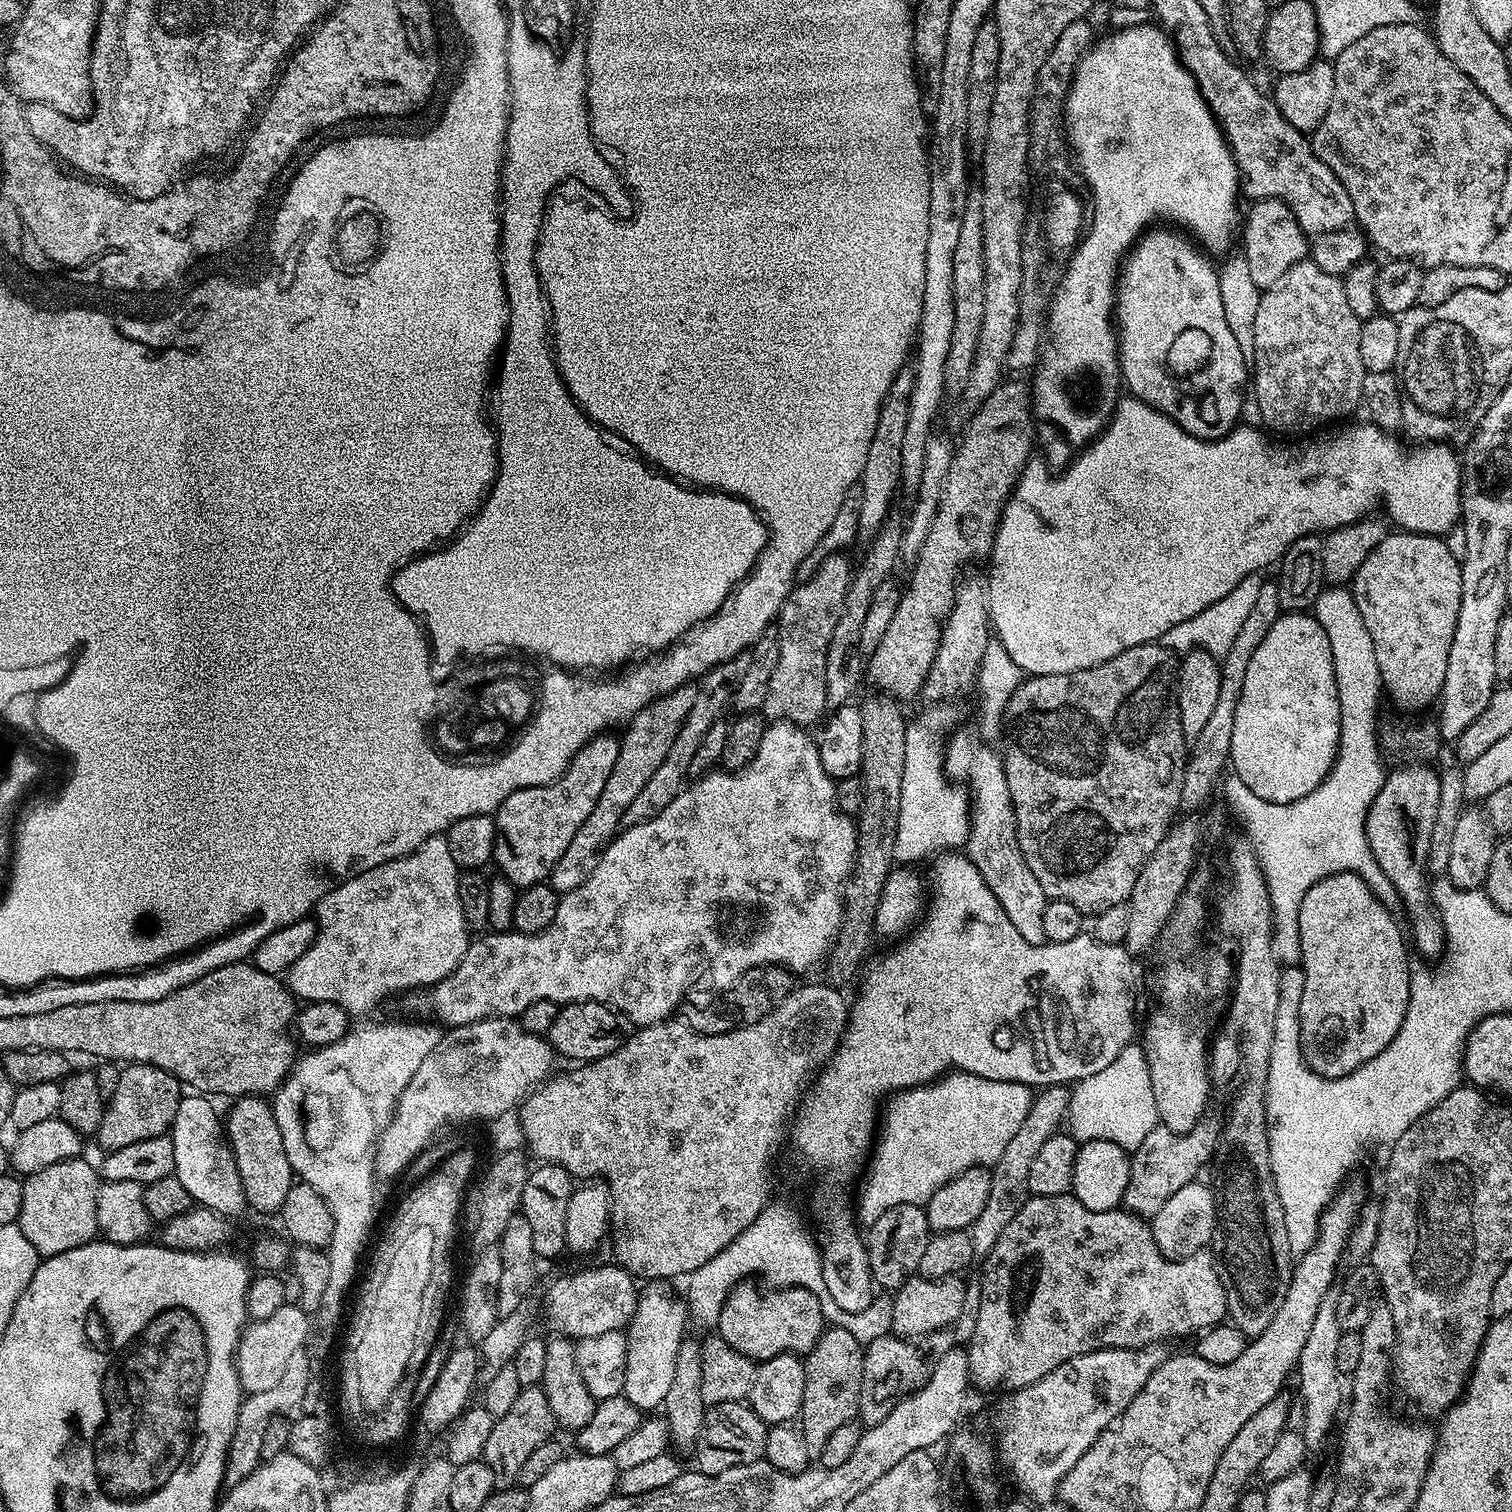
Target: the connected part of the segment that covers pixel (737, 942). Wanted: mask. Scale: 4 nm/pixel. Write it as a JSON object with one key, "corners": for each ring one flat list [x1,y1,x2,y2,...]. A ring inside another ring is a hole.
{"corners":[[776,722,765,727,758,754,741,772,713,770,689,783,686,790,681,790,674,802,670,802,670,806,662,810,662,814,641,824,625,827,600,855,600,861,596,863,591,874,575,885,571,889,573,892,560,896,554,922,550,922,544,932,489,931,484,934,488,936,481,940,473,939,462,962,458,962,451,974,431,988,412,990,403,997,405,1010,417,1012,420,1015,417,1017,431,1018,441,1025,457,1028,479,1020,519,1017,520,1012,530,1006,530,1002,539,1000,549,1000,561,1006,577,1004,579,1000,593,1000,627,1016,633,1025,647,1026,669,1019,675,1013,672,1011,679,1006,680,999,687,992,694,991,699,984,704,992,724,992,731,984,733,987,740,977,748,973,750,964,754,968,779,966,787,968,793,974,818,967,823,962,824,955,833,951,842,927,844,883,852,875,858,859,858,824,853,817,851,820,848,816,839,816,840,808,836,805,837,781,828,776,826,770,822,770,822,758,816,749,817,741,813,737,811,740,804,732,807,731,801,725,787,722],[748,952,756,952,752,961,748,961]]}

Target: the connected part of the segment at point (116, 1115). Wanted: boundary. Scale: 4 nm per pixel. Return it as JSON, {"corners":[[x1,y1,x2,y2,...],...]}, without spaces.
{"corners":[[129,1063,121,1071,118,1086,106,1102,98,1133,101,1146,104,1150,113,1152,122,1146,142,1142,146,1138,165,1135,171,1129,174,1118,178,1114,178,1102,181,1095,181,1081,171,1076,166,1070,153,1064]]}

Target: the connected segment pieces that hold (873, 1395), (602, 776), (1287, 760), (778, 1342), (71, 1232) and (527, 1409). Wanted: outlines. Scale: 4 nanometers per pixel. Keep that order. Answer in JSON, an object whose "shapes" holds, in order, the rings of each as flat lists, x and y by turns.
{"shapes":[[[948,1330,932,1332,917,1340,889,1334,875,1338,867,1344,864,1349,859,1423,864,1426,881,1424,905,1396,911,1396,928,1381,930,1374,934,1374,934,1366,938,1366,942,1354,946,1354,953,1347,953,1333]],[[612,734,596,736,578,753,570,762,568,769,555,782,546,786,523,788,510,794,510,798,502,802,502,806,494,813,496,823,494,864,500,867,498,872,501,877,520,890,529,888,532,884,545,883,551,877,562,854,566,854,566,846,570,846,574,834,582,830,582,822,590,818,590,810,594,810,598,797,606,786,606,778,610,778,610,770,614,770,614,762,618,762,619,753,620,740,617,737,612,737]],[[1289,611,1282,614,1270,626,1270,634,1262,638,1258,650,1254,650,1254,658,1250,658,1250,666,1246,666,1246,678,1239,688,1240,697,1234,714,1234,734,1230,738,1230,768,1258,798,1271,804,1293,804,1296,800,1306,798,1321,782,1328,777,1328,771,1336,760,1336,749,1340,747,1340,703,1338,702,1338,686,1334,678,1334,658,1330,654,1330,642,1326,639,1326,630,1317,622,1315,615,1307,611]],[[741,1282,726,1298,720,1311,718,1335,738,1354,763,1362,778,1354,807,1354,824,1333,826,1323,819,1305,821,1297,811,1287,778,1288,760,1292,755,1283]],[[84,1158,46,1166,46,1170,31,1173,23,1181,22,1210,18,1223,30,1246,34,1246,41,1257,57,1256,66,1250,93,1243,98,1232,98,1190,101,1183,97,1169,93,1165,91,1168]],[[521,1387,518,1398,514,1398,514,1406,506,1410,506,1414,495,1417,490,1438,486,1438,483,1460,496,1475,497,1488,511,1488,517,1483,522,1465,533,1450,538,1450,546,1441,553,1439,554,1421,550,1414,550,1406,546,1402,543,1387]]]}

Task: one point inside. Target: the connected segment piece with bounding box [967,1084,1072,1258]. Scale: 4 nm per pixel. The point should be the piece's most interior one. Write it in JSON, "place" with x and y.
{"place":[1009,1190]}

